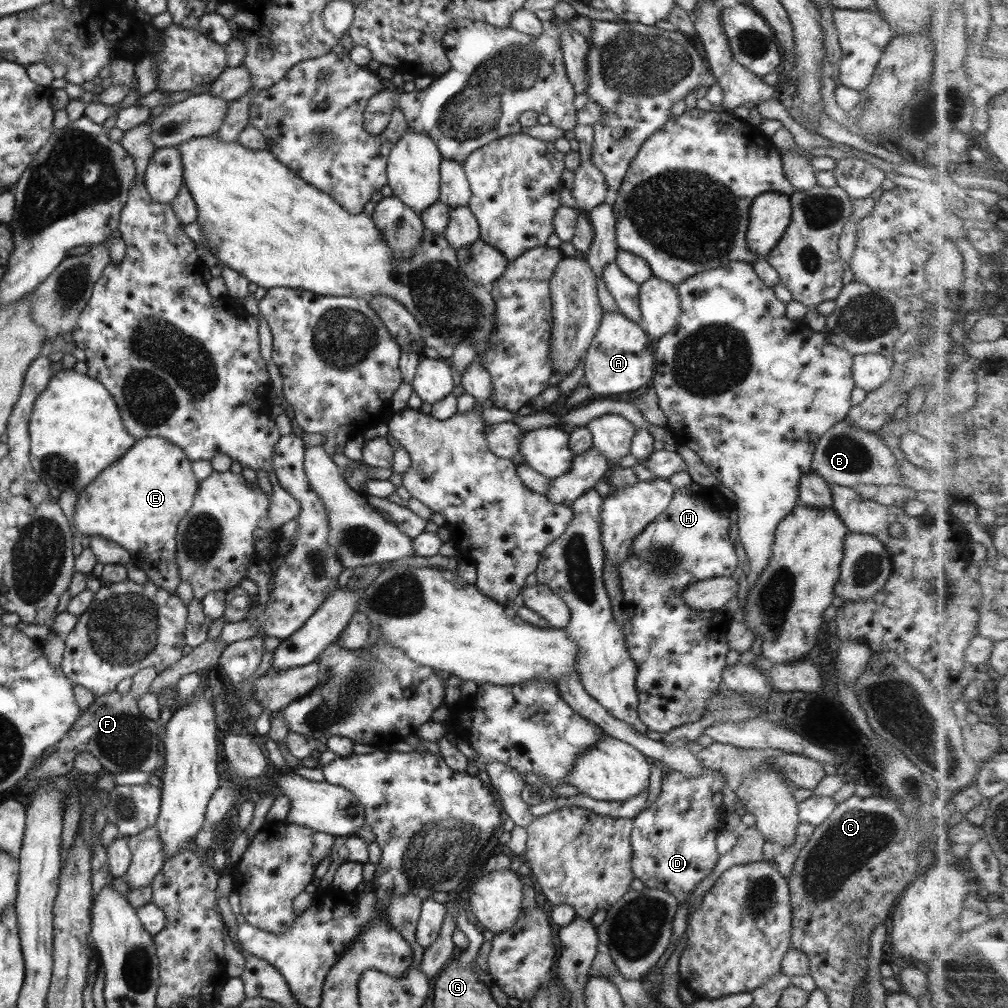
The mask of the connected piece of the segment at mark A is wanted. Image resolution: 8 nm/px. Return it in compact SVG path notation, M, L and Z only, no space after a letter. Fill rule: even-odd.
M618 310L603 313L599 328L584 354L585 386L595 396L603 398L648 387L655 369L653 344L637 323L627 320Z

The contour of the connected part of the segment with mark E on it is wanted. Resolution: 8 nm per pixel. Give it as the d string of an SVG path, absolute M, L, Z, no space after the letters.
M144 437L136 440L133 446L121 456L121 460L113 462L109 468L105 468L81 494L79 498L76 498L77 506L74 507L73 513L73 525L75 530L77 530L82 536L87 534L87 536L101 536L105 540L111 540L115 544L119 544L123 550L127 550L130 554L131 562L134 564L135 568L143 570L147 575L146 580L151 584L158 586L159 588L164 588L167 591L173 592L180 580L177 574L175 556L175 540L173 540L173 534L175 534L175 528L177 528L179 522L187 514L187 511L191 508L193 499L195 498L195 493L198 487L199 481L196 476L191 473L191 461L187 460L187 456L180 450L178 446L171 444L168 440L159 437Z

